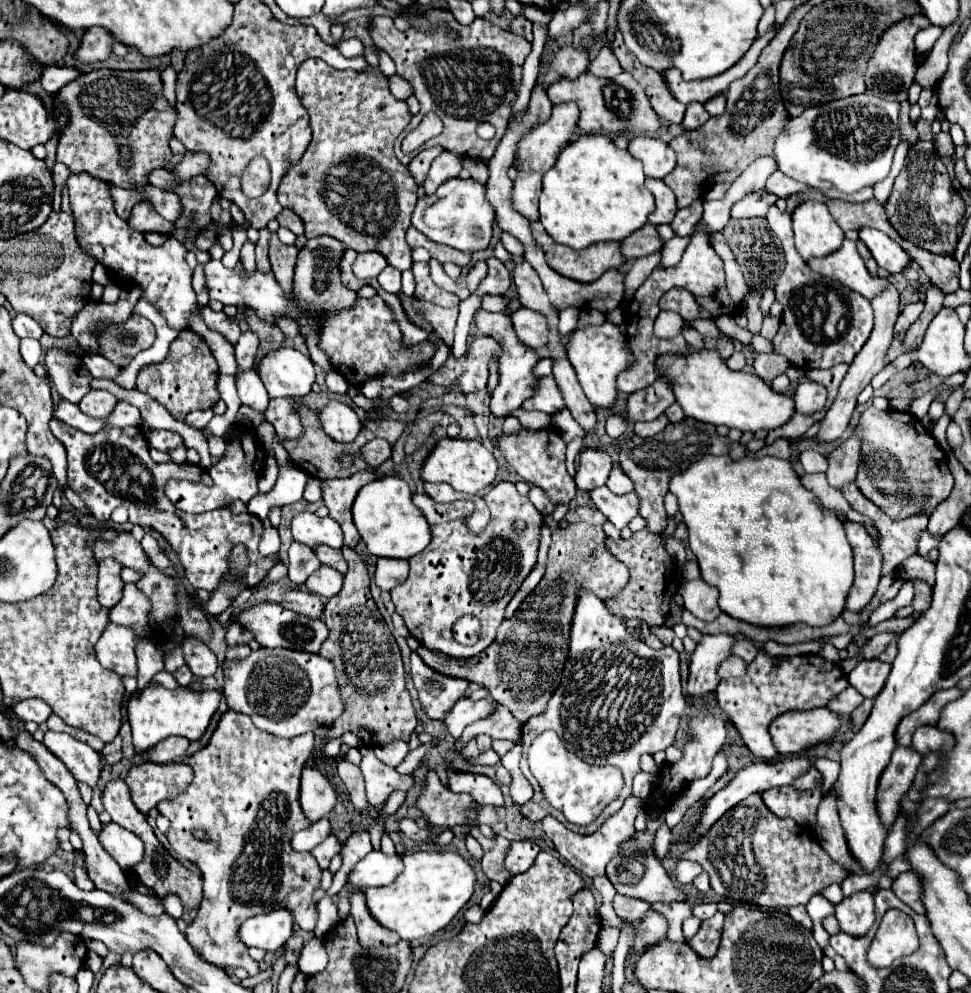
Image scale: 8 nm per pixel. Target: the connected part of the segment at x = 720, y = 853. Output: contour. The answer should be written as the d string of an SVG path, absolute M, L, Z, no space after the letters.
M760 793L750 795L748 799L740 801L732 811L726 811L724 819L712 825L704 841L698 841L692 849L684 851L680 859L700 863L702 869L710 875L710 887L714 889L714 893L722 897L730 897L736 903L758 905L764 909L780 909L780 907L808 903L812 895L820 893L824 887L832 883L842 883L848 875L842 865L838 865L828 857L828 853L822 849L816 835L810 833L810 829L800 827L794 819L780 819L772 815L772 811L764 807Z

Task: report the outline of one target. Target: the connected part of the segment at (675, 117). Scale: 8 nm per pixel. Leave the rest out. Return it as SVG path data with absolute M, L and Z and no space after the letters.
M616 27L616 33L614 33L614 43L612 43L612 51L614 55L618 57L620 65L624 71L628 71L646 91L654 111L670 121L670 123L682 123L682 117L684 117L684 111L686 111L686 105L680 103L670 91L668 91L668 85L664 83L664 77L652 69L652 67L644 67L640 65L640 61L636 59L636 55L632 55L626 47L624 47L624 41L622 41L622 35Z

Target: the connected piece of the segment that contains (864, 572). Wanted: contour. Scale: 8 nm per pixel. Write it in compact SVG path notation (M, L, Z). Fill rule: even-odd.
M846 521L844 529L854 549L854 569L856 569L856 581L854 581L854 589L848 595L846 609L852 613L862 613L870 605L872 597L876 595L882 577L880 573L882 555L878 543L866 533L862 525Z

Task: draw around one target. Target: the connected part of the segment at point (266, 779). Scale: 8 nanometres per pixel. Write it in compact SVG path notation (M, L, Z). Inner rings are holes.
M228 711L222 715L210 743L192 757L182 759L182 763L194 769L194 779L186 787L186 791L156 805L160 815L170 819L170 831L166 833L166 837L172 849L182 857L194 861L204 875L204 899L200 903L196 919L186 927L186 939L194 947L196 955L200 955L200 959L220 969L244 967L250 975L258 973L258 963L248 957L248 949L238 941L236 935L238 927L252 915L268 913L278 905L292 911L294 923L300 929L310 931L316 925L318 915L316 905L312 903L312 893L320 885L322 871L310 853L296 853L290 847L292 835L310 825L300 809L298 787L300 771L313 749L313 732L292 739L280 739L256 729L248 715ZM194 827L202 827L208 833L208 841L196 841L190 833Z

